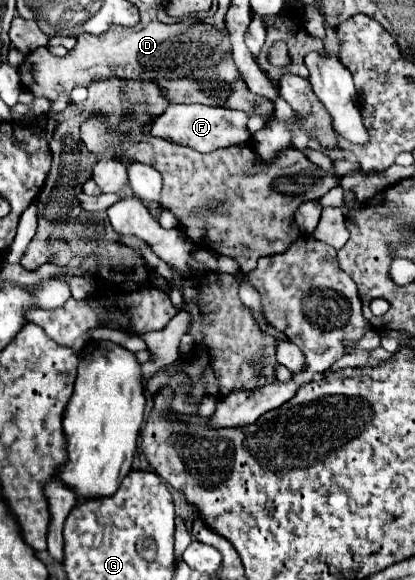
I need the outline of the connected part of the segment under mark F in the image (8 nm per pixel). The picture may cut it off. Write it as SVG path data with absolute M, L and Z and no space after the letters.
M169 104L167 110L155 119L150 134L167 141L189 146L197 152L213 152L225 146L235 146L239 142L249 140L249 132L245 130L247 114L237 110L227 110L219 106L203 106L203 104Z

